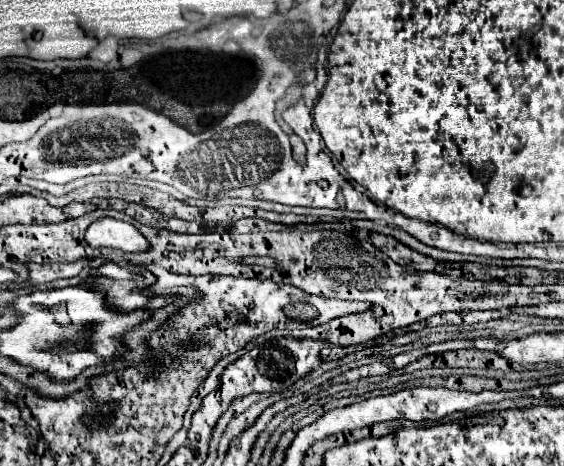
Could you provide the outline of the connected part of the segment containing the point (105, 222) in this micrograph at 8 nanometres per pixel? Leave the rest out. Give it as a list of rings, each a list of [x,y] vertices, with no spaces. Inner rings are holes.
[[[102,217],[94,221],[86,231],[86,241],[90,247],[114,247],[128,253],[146,251],[148,241],[140,235],[136,227],[112,217]]]

